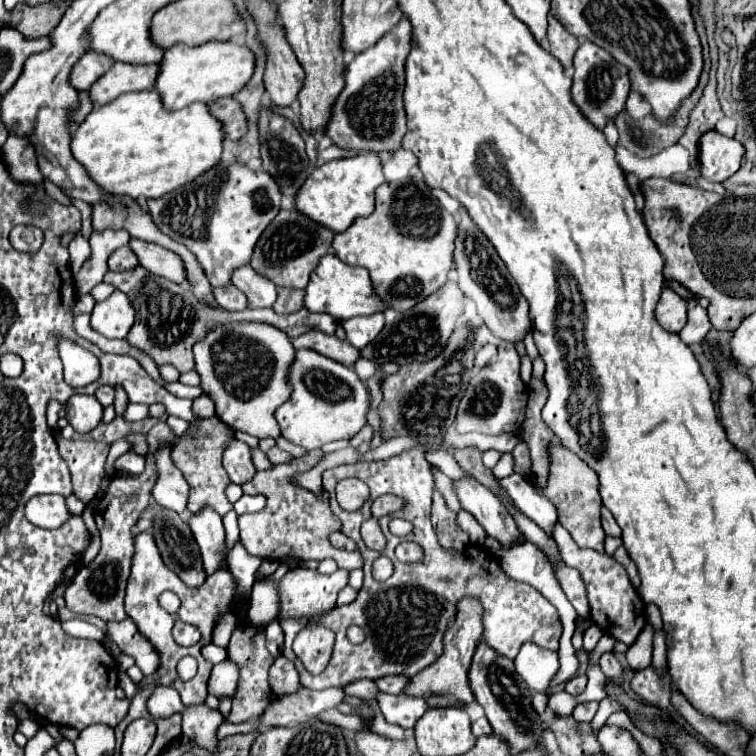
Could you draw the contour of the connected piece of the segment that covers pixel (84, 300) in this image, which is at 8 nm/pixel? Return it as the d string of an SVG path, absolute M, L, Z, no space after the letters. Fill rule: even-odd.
M86 294L86 296L80 296L76 306L74 306L74 314L78 316L80 312L90 312L94 308L94 296L92 294Z

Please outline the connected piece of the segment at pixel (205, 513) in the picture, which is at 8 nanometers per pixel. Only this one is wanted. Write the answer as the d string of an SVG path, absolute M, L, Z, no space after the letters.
M202 510L202 514L190 518L190 528L200 546L204 570L210 576L220 570L226 560L226 532L222 518L214 514L214 510Z

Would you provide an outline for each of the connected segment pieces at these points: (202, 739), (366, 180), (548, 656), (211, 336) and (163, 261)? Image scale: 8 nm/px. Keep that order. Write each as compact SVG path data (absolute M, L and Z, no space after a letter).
M206 704L192 706L190 710L182 710L182 732L186 740L192 740L196 746L214 754L218 750L216 730L224 722L218 710L210 710Z
M374 152L332 160L318 166L296 194L296 206L314 222L330 226L334 232L344 232L356 218L374 212L374 190L384 182L382 162Z
M526 642L514 660L518 674L532 688L544 692L550 684L550 678L558 672L558 654L552 650L542 650L540 646Z
M228 322L214 326L192 350L196 372L202 378L200 386L214 400L218 418L234 432L246 432L256 438L278 438L280 428L274 412L290 396L286 370L296 352L288 336L262 322Z
M134 238L128 242L128 246L138 256L138 262L152 274L158 274L176 284L186 282L186 274L182 272L182 260L176 254L170 254L170 250Z

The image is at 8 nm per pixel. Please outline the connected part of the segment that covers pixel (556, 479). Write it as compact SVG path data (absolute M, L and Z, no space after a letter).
M550 442L546 448L550 456L550 468L548 468L548 480L544 488L536 488L536 492L544 498L548 498L558 512L558 524L562 524L574 542L582 548L592 548L596 552L604 552L604 530L600 526L600 494L598 494L598 476L594 476L594 470L586 466L574 452L562 450L558 442Z

